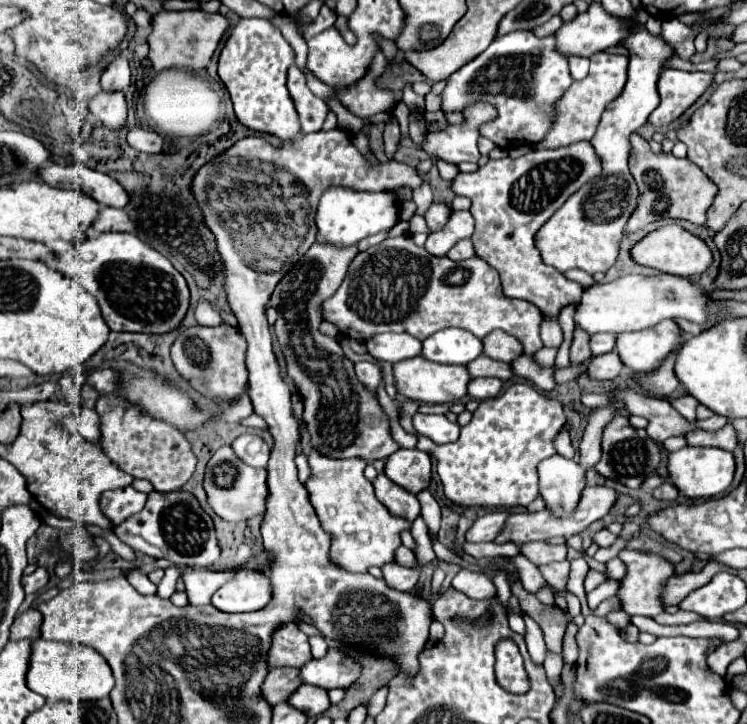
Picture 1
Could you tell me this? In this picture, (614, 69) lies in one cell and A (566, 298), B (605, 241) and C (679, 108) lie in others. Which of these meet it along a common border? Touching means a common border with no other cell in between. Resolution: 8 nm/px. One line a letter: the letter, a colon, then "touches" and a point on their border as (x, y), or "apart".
A: touches (561, 146)
B: touches (612, 99)
C: apart

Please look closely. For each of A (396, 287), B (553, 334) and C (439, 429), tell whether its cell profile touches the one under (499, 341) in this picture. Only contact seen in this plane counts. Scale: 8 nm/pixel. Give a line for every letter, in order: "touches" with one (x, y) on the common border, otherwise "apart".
A: touches (507, 333)
B: apart
C: apart

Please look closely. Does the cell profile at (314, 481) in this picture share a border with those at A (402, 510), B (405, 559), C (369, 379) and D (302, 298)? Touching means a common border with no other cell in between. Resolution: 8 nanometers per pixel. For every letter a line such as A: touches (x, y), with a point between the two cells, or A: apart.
A: touches (385, 505)
B: touches (395, 550)
C: apart
D: touches (312, 443)

